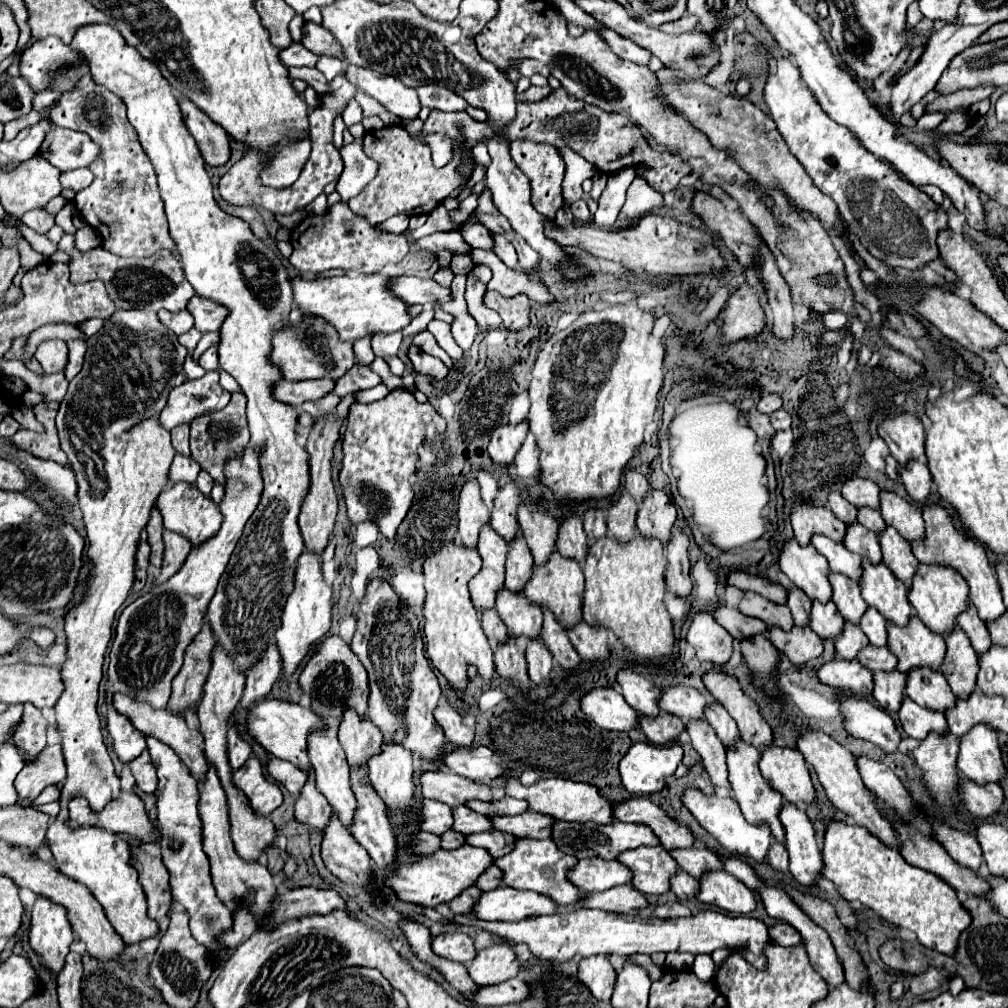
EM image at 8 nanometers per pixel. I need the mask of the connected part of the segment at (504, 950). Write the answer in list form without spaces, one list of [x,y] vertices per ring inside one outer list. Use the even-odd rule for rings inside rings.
[[[504,942],[478,950],[478,956],[468,966],[472,980],[480,986],[502,984],[506,980],[516,978],[520,970],[522,970],[522,966],[520,966],[514,950]]]

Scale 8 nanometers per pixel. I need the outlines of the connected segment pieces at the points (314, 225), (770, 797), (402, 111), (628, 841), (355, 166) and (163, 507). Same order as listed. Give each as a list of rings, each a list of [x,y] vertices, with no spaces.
[[[338,202],[328,208],[324,216],[306,216],[290,238],[294,252],[288,258],[290,264],[302,274],[320,274],[332,268],[354,270],[360,274],[376,274],[388,264],[398,264],[410,250],[406,240],[398,234],[378,232],[364,218],[352,214],[348,204]]]
[[[738,740],[736,750],[728,750],[728,772],[730,772],[728,778],[730,778],[732,790],[734,790],[736,802],[742,808],[744,818],[750,824],[768,824],[774,840],[784,844],[784,828],[780,822],[780,810],[784,806],[784,800],[780,794],[772,792],[772,788],[768,788],[768,784],[764,784],[764,778],[760,776],[760,770],[758,770],[758,758],[760,758],[760,754],[756,752],[756,748]]]
[[[348,66],[346,78],[352,84],[356,84],[356,88],[378,100],[388,112],[396,114],[402,120],[414,120],[420,112],[416,90],[404,86],[394,76],[380,74],[362,66]]]
[[[556,820],[552,840],[558,844],[558,848],[564,854],[582,858],[604,858],[604,860],[616,860],[622,852],[634,850],[638,846],[658,846],[660,838],[646,826],[646,824],[628,824],[628,822],[616,822],[616,824],[576,824],[576,822],[562,822]]]
[[[358,140],[344,146],[340,150],[340,154],[344,160],[344,172],[336,184],[336,192],[340,194],[340,200],[348,202],[350,198],[356,196],[356,192],[362,192],[362,188],[368,184],[368,180],[372,180],[376,176],[378,164],[364,154],[362,142],[358,142]]]
[[[174,484],[172,488],[168,488],[166,492],[162,492],[158,496],[156,506],[162,512],[164,528],[188,538],[192,546],[200,546],[206,540],[210,540],[212,536],[216,536],[216,532],[220,530],[220,524],[222,524],[220,508],[210,498],[200,496],[200,492],[194,484]]]

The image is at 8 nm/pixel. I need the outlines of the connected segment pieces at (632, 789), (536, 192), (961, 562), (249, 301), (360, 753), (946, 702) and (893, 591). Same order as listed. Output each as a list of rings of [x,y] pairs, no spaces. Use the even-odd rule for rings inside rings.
[[[636,742],[620,760],[622,786],[630,794],[656,794],[664,788],[666,778],[674,776],[682,760],[682,748],[652,746],[650,742]]]
[[[512,142],[510,144],[510,156],[514,160],[514,164],[530,178],[530,186],[532,186],[532,196],[534,196],[534,208],[548,216],[548,218],[556,218],[556,212],[560,208],[564,208],[564,196],[562,196],[562,180],[564,180],[564,170],[566,164],[560,156],[560,152],[554,146],[546,146],[546,144],[532,144],[532,142]]]
[[[928,506],[922,512],[924,522],[926,522],[926,532],[928,532],[928,540],[924,540],[924,544],[912,544],[912,552],[914,556],[922,562],[922,564],[938,564],[938,566],[950,566],[952,570],[960,572],[964,576],[964,580],[970,586],[970,602],[976,606],[978,616],[984,624],[996,622],[1004,612],[1004,604],[1002,604],[1002,592],[998,586],[998,580],[994,576],[994,570],[986,558],[986,548],[972,540],[970,536],[964,536],[964,532],[956,530],[948,512],[942,506]]]
[[[112,24],[76,28],[70,46],[84,58],[94,82],[126,102],[128,120],[156,170],[170,236],[180,252],[188,282],[200,298],[212,300],[228,310],[218,342],[220,368],[236,378],[248,398],[250,446],[260,454],[264,490],[220,578],[206,612],[206,622],[212,628],[216,646],[228,652],[240,672],[248,672],[264,656],[268,644],[274,640],[276,628],[280,628],[282,610],[294,584],[296,560],[304,550],[298,514],[310,488],[310,456],[296,442],[298,410],[278,400],[272,392],[282,380],[282,370],[270,360],[274,334],[290,322],[292,288],[280,258],[252,234],[244,220],[226,214],[216,204],[198,144],[184,126],[170,84],[156,64],[144,60]]]
[[[344,712],[338,740],[346,752],[350,768],[360,768],[364,772],[368,770],[370,758],[378,756],[382,746],[380,730],[372,722],[356,718],[356,712]]]
[[[916,668],[908,674],[906,696],[922,708],[932,708],[936,712],[946,712],[956,706],[956,696],[952,694],[944,674],[928,668]]]
[[[862,560],[862,568],[864,580],[860,580],[860,588],[866,604],[876,608],[892,624],[906,626],[910,614],[914,614],[914,608],[908,602],[908,588],[896,580],[884,564],[874,566],[870,560]]]

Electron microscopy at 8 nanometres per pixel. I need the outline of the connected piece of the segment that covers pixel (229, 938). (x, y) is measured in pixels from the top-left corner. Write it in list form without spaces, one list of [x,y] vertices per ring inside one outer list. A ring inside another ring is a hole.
[[[238,910],[234,916],[232,930],[226,932],[224,936],[220,936],[220,942],[222,942],[222,946],[228,946],[230,950],[234,950],[238,944],[242,944],[246,938],[250,938],[256,930],[260,930],[258,920],[248,910]]]

